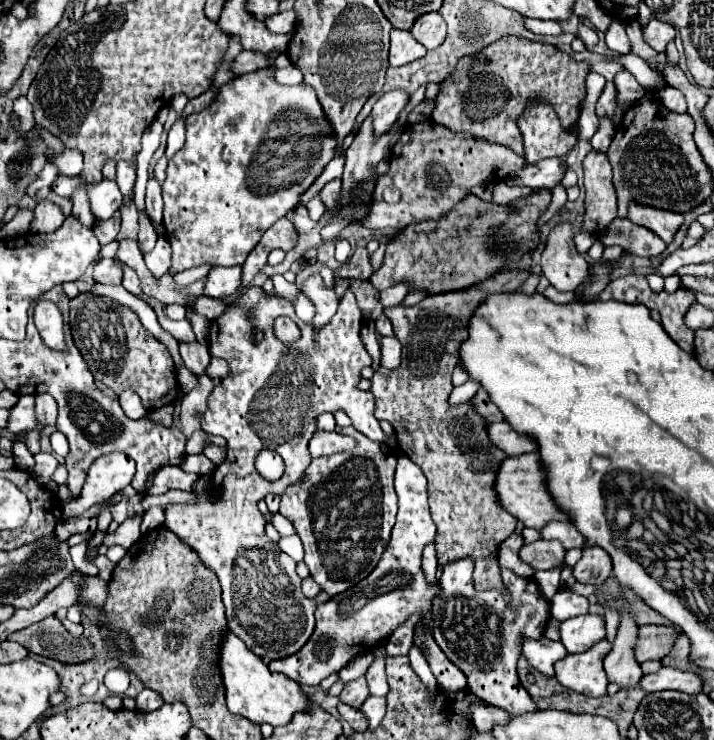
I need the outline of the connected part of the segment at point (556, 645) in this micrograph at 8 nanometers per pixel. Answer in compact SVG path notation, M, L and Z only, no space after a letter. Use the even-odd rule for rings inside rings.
M543 636L541 640L523 640L523 656L541 674L555 676L555 662L563 660L567 656L567 650L563 648L561 642L547 640Z

